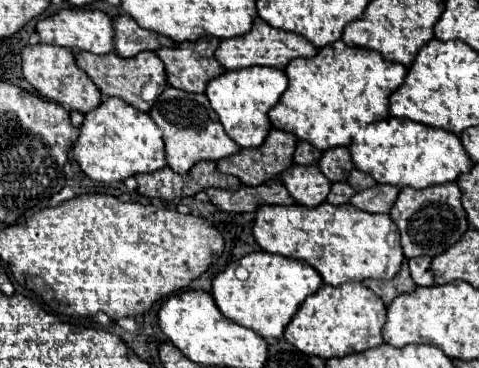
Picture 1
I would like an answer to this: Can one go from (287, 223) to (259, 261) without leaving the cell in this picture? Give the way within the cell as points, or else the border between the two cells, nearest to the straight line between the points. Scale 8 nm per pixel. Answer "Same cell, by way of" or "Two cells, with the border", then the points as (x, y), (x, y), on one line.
Two cells, with the border (258, 249), (307, 262), (316, 269), (316, 272), (320, 273), (323, 283)

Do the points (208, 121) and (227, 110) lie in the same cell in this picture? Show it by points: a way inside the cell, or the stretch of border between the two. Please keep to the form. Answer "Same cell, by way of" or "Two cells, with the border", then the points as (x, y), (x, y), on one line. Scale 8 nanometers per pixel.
Two cells, with the border (205, 93), (210, 101), (210, 106), (218, 115), (226, 134), (233, 138), (234, 142), (241, 147)

